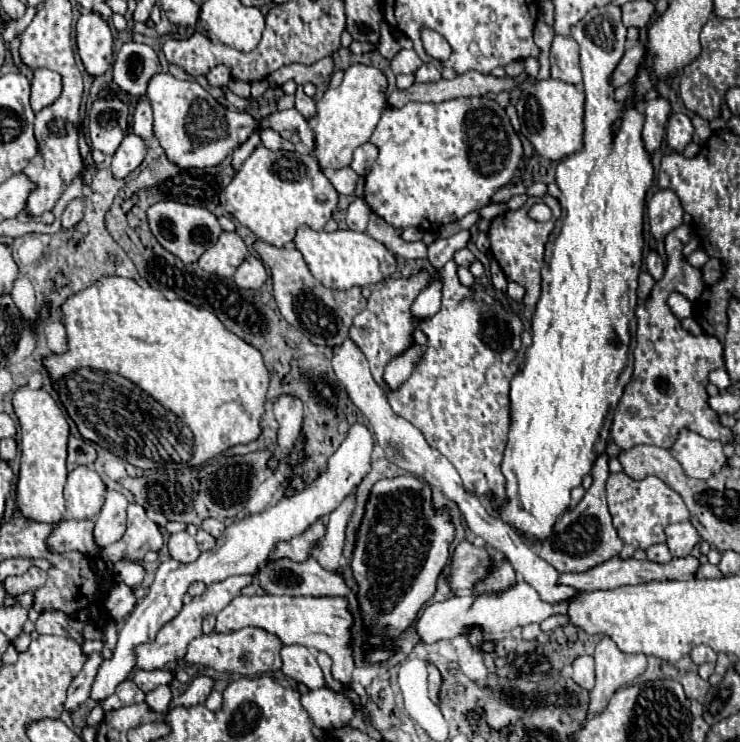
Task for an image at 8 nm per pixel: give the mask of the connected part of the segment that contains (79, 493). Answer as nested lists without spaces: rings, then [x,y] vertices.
[[[79,465],[69,471],[65,485],[65,501],[67,515],[73,519],[91,519],[101,511],[105,501],[105,483],[93,467]]]

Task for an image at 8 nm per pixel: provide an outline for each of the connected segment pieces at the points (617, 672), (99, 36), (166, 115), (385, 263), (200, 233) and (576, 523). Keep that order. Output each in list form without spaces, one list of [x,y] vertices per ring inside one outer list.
[[[603,637],[599,641],[593,659],[595,659],[595,687],[589,693],[587,719],[599,715],[619,687],[631,683],[647,669],[647,657],[643,653],[627,655],[619,651],[609,637]]]
[[[83,13],[75,25],[77,49],[91,77],[101,77],[113,63],[113,33],[97,13]]]
[[[157,73],[149,81],[147,97],[155,115],[153,133],[165,149],[167,157],[171,157],[171,161],[175,161],[183,169],[219,165],[237,145],[241,145],[251,135],[255,127],[271,127],[273,131],[297,131],[303,145],[315,149],[313,129],[297,109],[279,111],[257,121],[249,113],[225,109],[197,81],[181,81],[169,73]]]
[[[299,227],[295,237],[295,247],[303,253],[309,271],[329,289],[351,289],[353,285],[365,287],[379,283],[391,277],[397,271],[395,255],[379,241],[369,237],[367,233],[357,233],[351,229],[345,231],[313,231],[309,227]]]
[[[159,201],[147,209],[149,227],[155,235],[155,239],[171,251],[175,257],[179,257],[183,263],[195,263],[205,249],[209,249],[217,237],[221,235],[221,227],[217,223],[217,217],[207,211],[201,205],[185,205],[177,201]]]
[[[601,455],[595,461],[595,469],[593,469],[593,485],[591,489],[587,489],[585,497],[577,503],[575,509],[563,513],[563,517],[555,523],[555,529],[551,533],[551,537],[547,537],[547,541],[541,545],[539,555],[553,565],[559,573],[583,573],[593,569],[595,565],[601,565],[605,561],[609,561],[611,557],[617,557],[623,549],[623,541],[617,535],[617,529],[611,523],[611,513],[607,509],[607,501],[605,501],[605,481],[609,477],[609,469],[607,469],[607,455]]]

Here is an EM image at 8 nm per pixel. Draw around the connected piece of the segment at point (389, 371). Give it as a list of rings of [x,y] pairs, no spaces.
[[[417,331],[415,333],[415,345],[407,353],[399,355],[397,359],[393,359],[387,365],[387,369],[385,369],[385,381],[387,381],[387,385],[391,389],[397,389],[411,375],[411,371],[415,367],[415,361],[419,361],[419,357],[423,353],[423,345],[425,345],[425,337],[423,337],[423,333]]]

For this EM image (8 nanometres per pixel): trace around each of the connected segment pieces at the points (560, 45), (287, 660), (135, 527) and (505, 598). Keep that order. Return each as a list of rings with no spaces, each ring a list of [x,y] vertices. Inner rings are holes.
[[[555,35],[551,45],[551,77],[581,85],[581,69],[579,69],[579,45],[573,37]]]
[[[289,645],[281,649],[281,659],[283,659],[283,675],[303,683],[307,689],[319,689],[323,687],[323,673],[321,667],[317,665],[317,659],[313,651],[309,651],[303,645]]]
[[[131,503],[127,509],[127,531],[125,535],[105,547],[105,557],[109,561],[119,561],[119,559],[133,559],[141,561],[147,551],[159,551],[163,547],[163,533],[155,521],[151,521],[145,513],[145,509],[137,503]]]
[[[523,579],[517,581],[515,587],[507,589],[507,593],[483,593],[479,597],[451,597],[441,603],[427,605],[423,609],[423,615],[417,619],[417,631],[421,635],[423,643],[435,643],[441,639],[453,639],[457,635],[465,633],[465,627],[479,625],[487,635],[497,635],[505,631],[513,631],[517,627],[529,625],[529,623],[541,623],[543,619],[563,613],[559,605],[547,605],[539,599],[537,591],[527,585]]]

